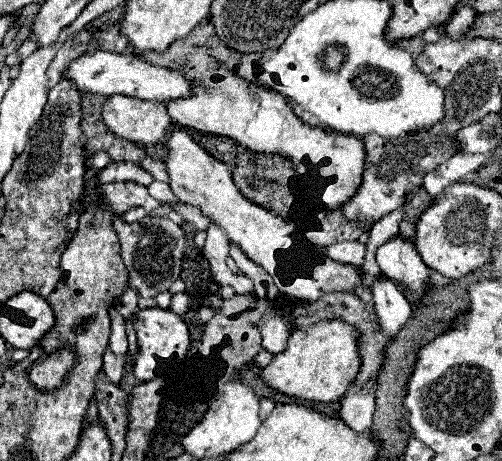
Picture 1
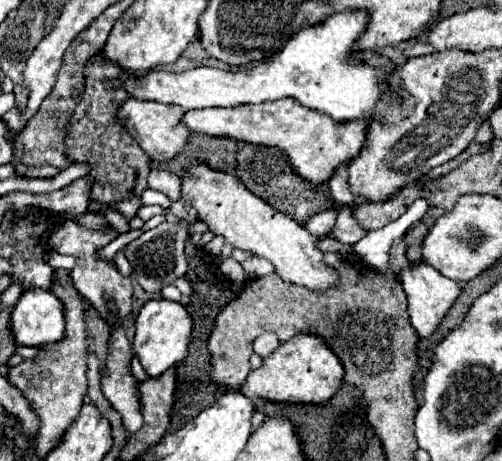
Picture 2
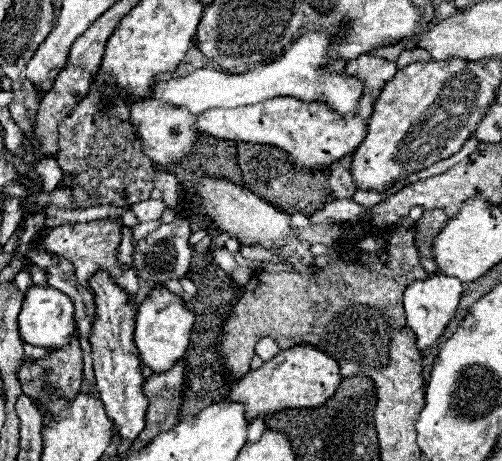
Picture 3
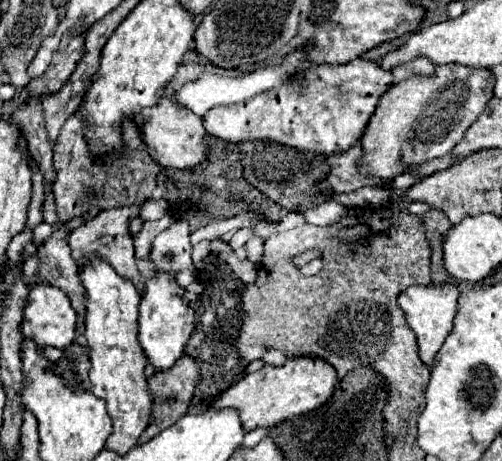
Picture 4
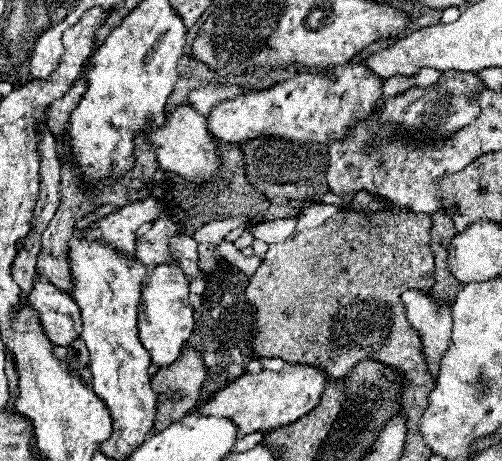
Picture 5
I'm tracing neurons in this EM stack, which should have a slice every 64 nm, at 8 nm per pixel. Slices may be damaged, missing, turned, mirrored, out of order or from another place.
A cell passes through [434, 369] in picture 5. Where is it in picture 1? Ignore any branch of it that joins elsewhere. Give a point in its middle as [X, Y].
[398, 258]

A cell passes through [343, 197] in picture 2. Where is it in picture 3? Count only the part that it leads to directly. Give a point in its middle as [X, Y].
[340, 172]

